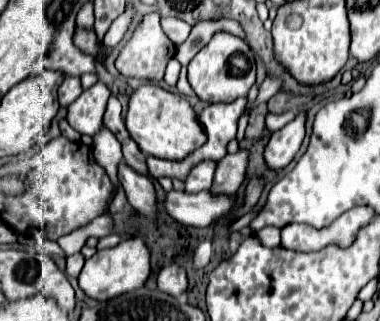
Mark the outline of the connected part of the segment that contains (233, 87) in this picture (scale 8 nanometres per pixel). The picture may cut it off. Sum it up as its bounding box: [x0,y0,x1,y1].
[188,32,256,102]

